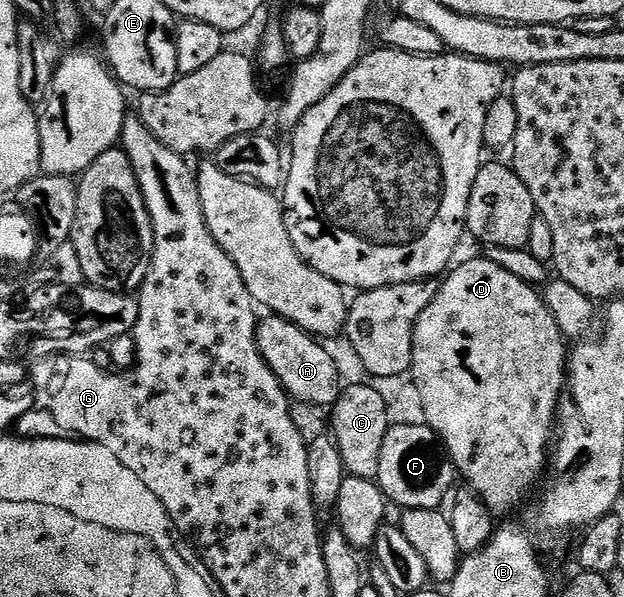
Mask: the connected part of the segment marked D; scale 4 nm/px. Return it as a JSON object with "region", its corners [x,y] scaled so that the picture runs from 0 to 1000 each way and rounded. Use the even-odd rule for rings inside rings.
{"region":[[[780,434],[750,437],[745,444],[734,444],[710,466],[712,477],[708,471],[689,514],[683,514],[683,521],[676,521],[676,528],[663,548],[657,630],[668,645],[668,658],[676,668],[681,710],[699,724],[712,757],[718,760],[718,771],[724,774],[726,787],[736,797],[737,792],[744,797],[744,806],[750,811],[745,814],[776,841],[784,858],[800,863],[800,859],[817,858],[845,829],[846,819],[856,817],[854,821],[857,821],[873,797],[875,754],[888,732],[888,714],[894,704],[894,673],[907,643],[907,578],[904,585],[907,571],[897,549],[878,526],[878,516],[872,511],[867,492],[854,479],[845,477],[837,467],[829,467],[825,461],[817,461],[817,454],[804,454],[804,447],[798,447],[798,441]]]}

